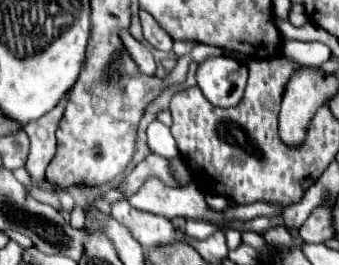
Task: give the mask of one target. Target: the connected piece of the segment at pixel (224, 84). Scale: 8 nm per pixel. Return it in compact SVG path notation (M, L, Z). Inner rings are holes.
M211 57L197 69L197 85L217 107L237 107L247 85L247 67L235 57Z

